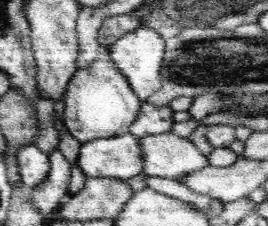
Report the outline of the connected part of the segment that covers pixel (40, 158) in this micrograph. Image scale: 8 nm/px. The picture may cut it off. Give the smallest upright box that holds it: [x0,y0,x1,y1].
[16,143,51,190]

